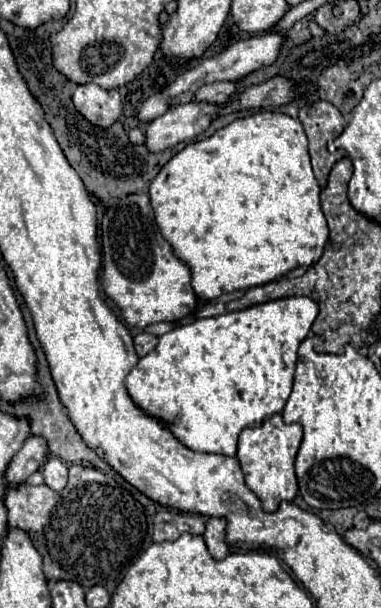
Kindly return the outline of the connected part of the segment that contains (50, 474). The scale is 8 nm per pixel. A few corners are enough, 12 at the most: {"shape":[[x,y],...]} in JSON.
{"shape":[[51,457],[43,477],[53,491],[67,485],[67,465]]}

